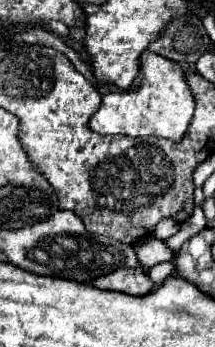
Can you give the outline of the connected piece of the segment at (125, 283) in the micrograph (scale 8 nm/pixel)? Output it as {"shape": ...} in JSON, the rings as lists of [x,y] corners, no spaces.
{"shape":[[[121,268],[121,270],[115,270],[107,276],[99,276],[93,282],[93,286],[103,288],[103,290],[125,292],[125,294],[133,294],[133,296],[145,296],[151,292],[153,282],[139,268]]]}

